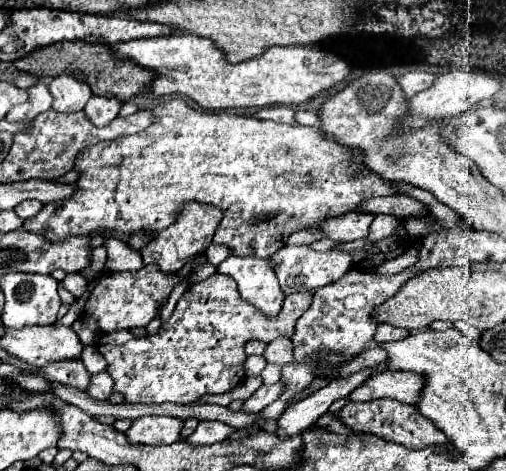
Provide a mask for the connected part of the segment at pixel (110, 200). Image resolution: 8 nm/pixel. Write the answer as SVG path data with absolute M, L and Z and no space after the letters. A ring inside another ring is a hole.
M173 98L155 106L153 124L147 130L79 150L75 156L75 170L79 172L75 194L67 200L45 204L35 218L23 222L23 228L51 242L63 242L63 238L79 234L97 236L105 232L135 234L137 230L163 230L177 218L185 200L197 200L213 204L223 212L213 242L231 246L237 256L271 258L285 246L287 238L303 226L315 224L327 216L355 212L365 198L397 192L367 166L347 162L347 154L335 146L335 142L323 140L315 126L289 126L259 120L255 116L205 112L191 108L183 98Z

